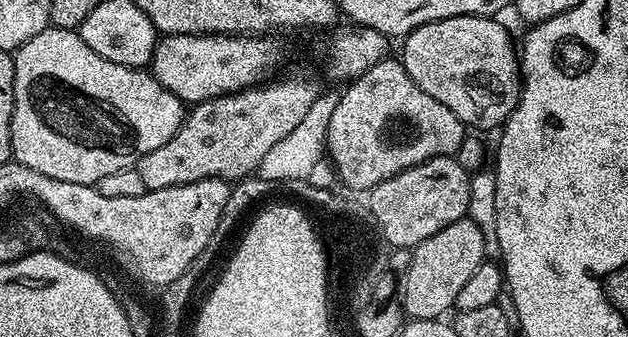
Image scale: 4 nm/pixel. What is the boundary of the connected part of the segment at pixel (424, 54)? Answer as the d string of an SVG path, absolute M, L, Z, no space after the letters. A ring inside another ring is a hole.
M494 16L450 17L425 23L402 38L401 60L409 79L445 103L464 126L498 130L517 107L521 53L517 41Z

